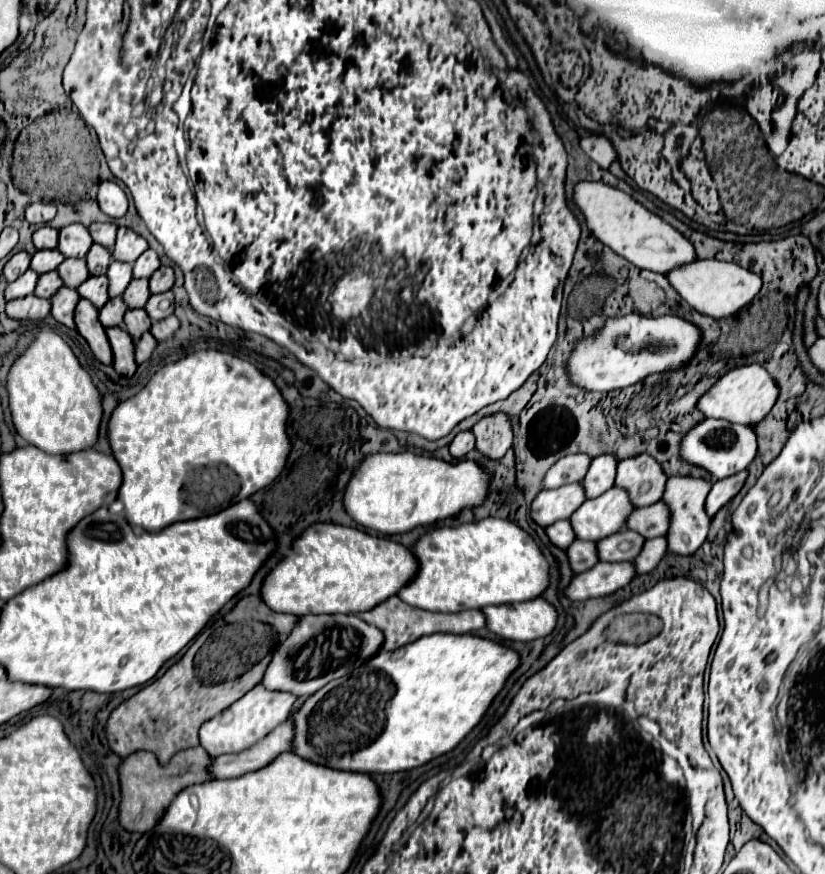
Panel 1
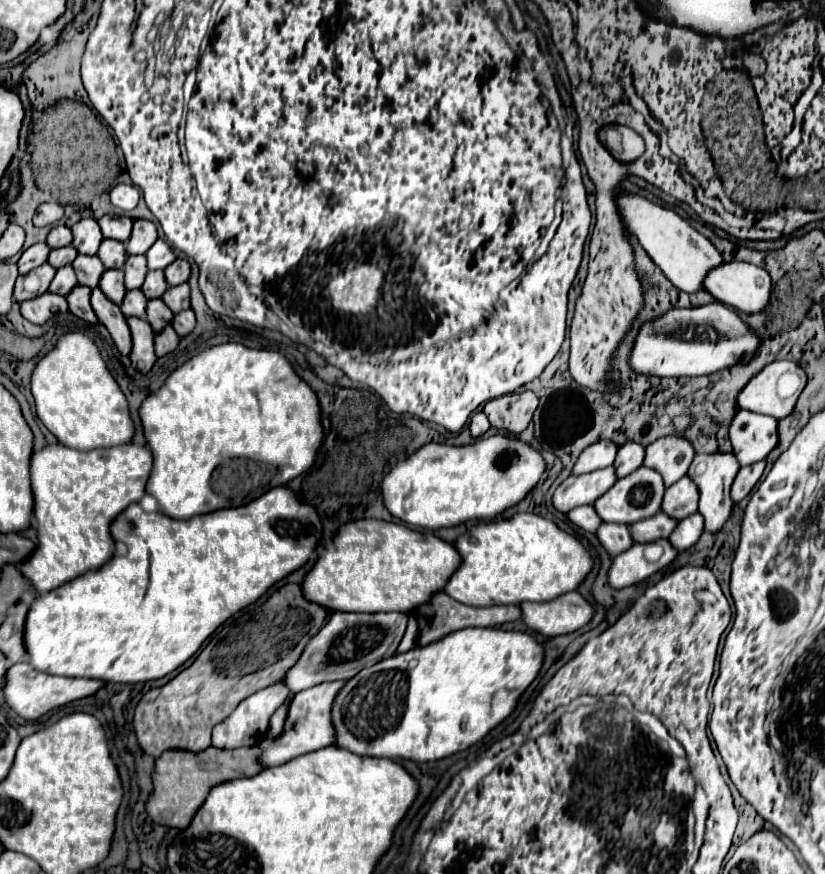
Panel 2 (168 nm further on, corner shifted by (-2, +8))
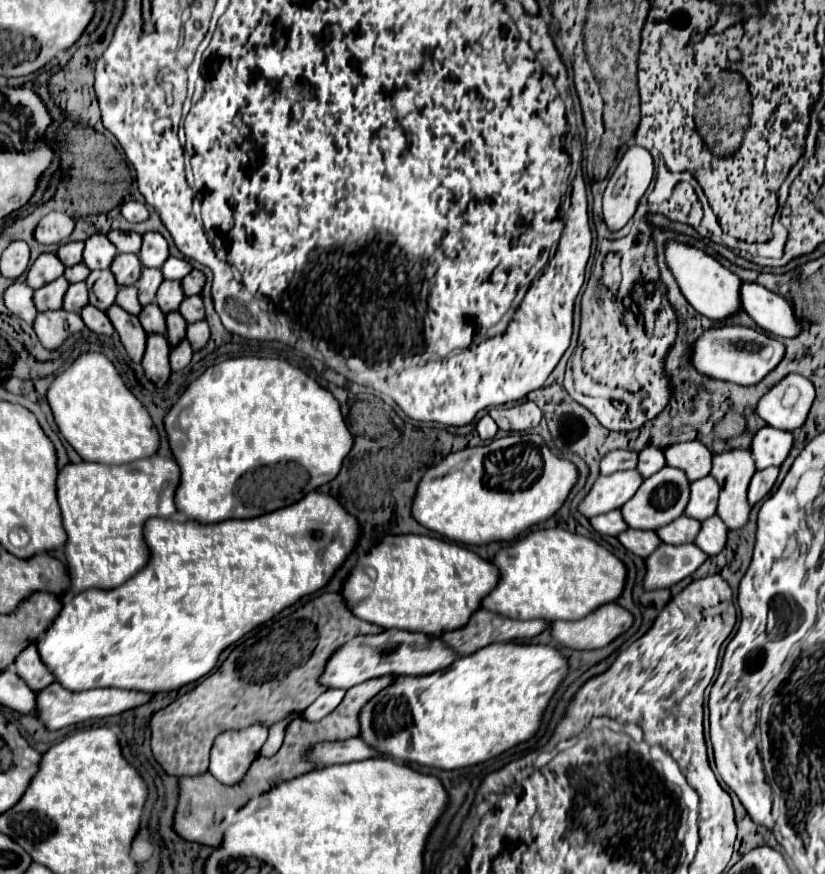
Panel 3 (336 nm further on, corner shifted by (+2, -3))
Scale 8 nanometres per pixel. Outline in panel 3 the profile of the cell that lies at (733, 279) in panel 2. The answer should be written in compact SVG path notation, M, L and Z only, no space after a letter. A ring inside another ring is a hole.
M745 282L741 286L743 310L765 330L779 338L795 338L801 334L801 322L793 306L783 296L763 288L761 284Z

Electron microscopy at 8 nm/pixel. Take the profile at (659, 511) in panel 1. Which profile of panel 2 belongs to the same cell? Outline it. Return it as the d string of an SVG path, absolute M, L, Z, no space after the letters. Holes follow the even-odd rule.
M681 477L675 485L667 487L665 501L661 505L661 511L669 517L675 517L677 521L697 513L697 487L689 477Z

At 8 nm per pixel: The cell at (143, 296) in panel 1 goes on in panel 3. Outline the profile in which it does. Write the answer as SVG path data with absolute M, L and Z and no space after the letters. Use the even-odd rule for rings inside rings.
M165 280L157 292L157 306L163 312L173 312L181 306L181 300L185 300L185 294L181 294L181 282Z

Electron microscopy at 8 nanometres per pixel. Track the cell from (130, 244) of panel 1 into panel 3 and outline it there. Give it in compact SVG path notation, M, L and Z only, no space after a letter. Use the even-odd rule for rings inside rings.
M159 232L143 234L143 246L139 252L139 260L145 268L161 268L169 258L169 244Z

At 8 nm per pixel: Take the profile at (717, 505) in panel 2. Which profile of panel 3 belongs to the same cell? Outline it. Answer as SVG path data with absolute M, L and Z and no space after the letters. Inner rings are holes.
M749 448L729 450L713 458L711 476L721 482L717 516L725 520L729 530L743 528L749 520L753 506L747 502L747 488L753 472L757 472L757 466Z

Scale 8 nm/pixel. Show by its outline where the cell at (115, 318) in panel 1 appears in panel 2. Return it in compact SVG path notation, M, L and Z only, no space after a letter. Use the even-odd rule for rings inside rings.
M133 289L125 293L125 301L119 305L121 313L125 313L125 317L139 317L145 319L145 295L141 293L141 289Z

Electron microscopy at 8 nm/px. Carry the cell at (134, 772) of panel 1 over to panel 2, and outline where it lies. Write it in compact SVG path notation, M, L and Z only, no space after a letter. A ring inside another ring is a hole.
M209 747L209 749L203 749L201 753L169 749L167 753L161 753L161 757L155 759L153 773L151 773L153 793L145 801L147 815L159 825L167 825L175 829L187 827L193 817L193 811L201 807L201 803L205 801L213 785L227 779L251 777L263 769L257 763L257 755L259 755L257 747L239 747L239 749Z

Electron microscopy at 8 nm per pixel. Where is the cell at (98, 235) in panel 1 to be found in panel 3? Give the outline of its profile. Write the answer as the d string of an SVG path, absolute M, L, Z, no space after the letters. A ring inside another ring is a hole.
M113 230L113 232L107 234L107 238L117 246L117 252L133 252L133 254L139 254L141 234L137 234L137 232Z

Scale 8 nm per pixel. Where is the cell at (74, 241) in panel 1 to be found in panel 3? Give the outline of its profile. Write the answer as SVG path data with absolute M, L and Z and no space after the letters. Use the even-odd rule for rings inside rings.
M93 234L85 242L83 262L87 264L87 268L93 268L93 270L109 268L115 256L117 256L117 248L105 234Z

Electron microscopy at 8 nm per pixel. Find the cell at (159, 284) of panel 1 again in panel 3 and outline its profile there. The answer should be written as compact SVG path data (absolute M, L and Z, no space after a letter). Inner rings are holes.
M193 270L189 276L185 276L181 280L183 284L183 292L185 296L193 296L193 294L201 294L203 286L205 286L205 274L201 270Z

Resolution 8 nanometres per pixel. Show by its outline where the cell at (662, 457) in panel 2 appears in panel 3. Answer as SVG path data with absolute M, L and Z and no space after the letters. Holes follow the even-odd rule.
M699 440L673 444L665 448L667 466L675 466L687 472L689 480L699 480L709 474L713 452Z

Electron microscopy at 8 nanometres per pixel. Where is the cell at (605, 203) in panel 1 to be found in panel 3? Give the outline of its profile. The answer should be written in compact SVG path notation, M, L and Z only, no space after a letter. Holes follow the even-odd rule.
M667 242L667 264L673 270L681 292L689 300L689 304L703 316L713 322L723 322L741 310L741 278L721 266L715 258L707 256L705 252L681 244L681 242Z

